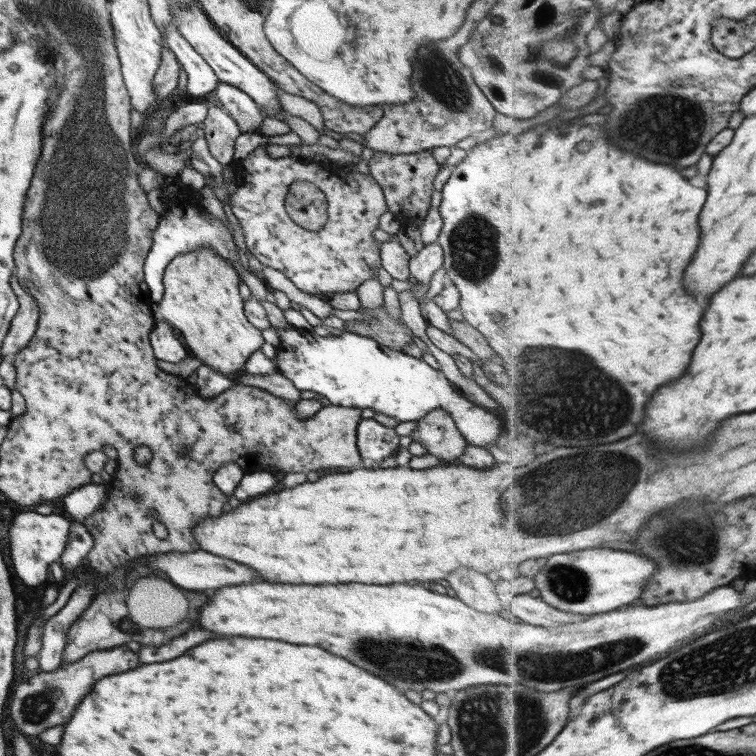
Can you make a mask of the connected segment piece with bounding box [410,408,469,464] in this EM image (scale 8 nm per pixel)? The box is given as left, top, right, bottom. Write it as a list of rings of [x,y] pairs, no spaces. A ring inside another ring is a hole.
[[[444,408],[432,409],[428,415],[416,421],[416,429],[410,437],[444,464],[459,463],[460,456],[469,445]]]

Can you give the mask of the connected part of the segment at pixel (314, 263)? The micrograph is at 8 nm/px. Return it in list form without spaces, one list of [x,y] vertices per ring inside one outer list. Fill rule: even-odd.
[[[267,145],[258,146],[252,150],[248,157],[240,162],[240,170],[236,169],[236,192],[231,197],[232,212],[238,218],[244,230],[244,242],[247,249],[260,260],[263,265],[270,266],[283,272],[298,290],[311,295],[323,295],[332,298],[338,292],[353,292],[363,282],[370,278],[378,279],[377,272],[381,267],[380,246],[374,238],[374,230],[378,230],[378,220],[388,206],[381,186],[371,175],[357,172],[353,167],[333,167],[317,170],[309,161],[300,161],[296,158],[272,158],[267,150]],[[294,181],[308,181],[316,183],[320,191],[325,194],[328,204],[328,218],[326,224],[317,231],[309,231],[297,225],[289,218],[285,210],[285,198],[290,185]]]

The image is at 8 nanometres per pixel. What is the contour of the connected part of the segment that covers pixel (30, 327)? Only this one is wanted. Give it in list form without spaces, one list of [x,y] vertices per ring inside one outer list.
[[[15,275],[11,278],[11,287],[19,300],[19,309],[12,319],[7,336],[4,338],[1,348],[2,358],[9,355],[14,356],[28,346],[36,334],[40,312],[36,300],[20,286]]]

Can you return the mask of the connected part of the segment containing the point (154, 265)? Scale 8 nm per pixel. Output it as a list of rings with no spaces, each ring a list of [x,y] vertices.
[[[184,190],[183,194],[165,202],[167,204],[166,215],[161,214],[160,222],[153,234],[152,246],[143,266],[144,280],[149,286],[153,303],[159,303],[162,300],[164,271],[172,258],[176,258],[178,254],[186,254],[186,252],[200,250],[200,248],[212,248],[220,258],[227,262],[232,263],[239,258],[230,230],[212,213],[201,210],[202,205],[198,196],[192,196],[190,191]]]

